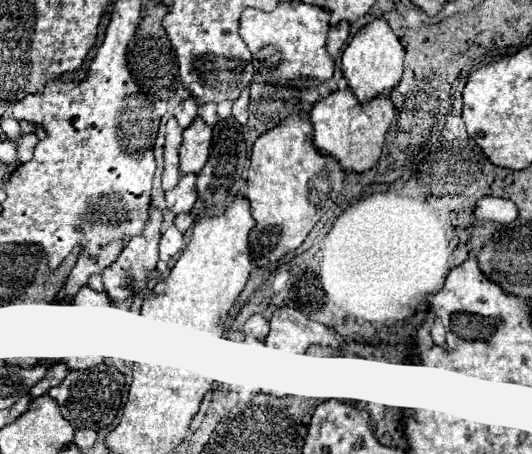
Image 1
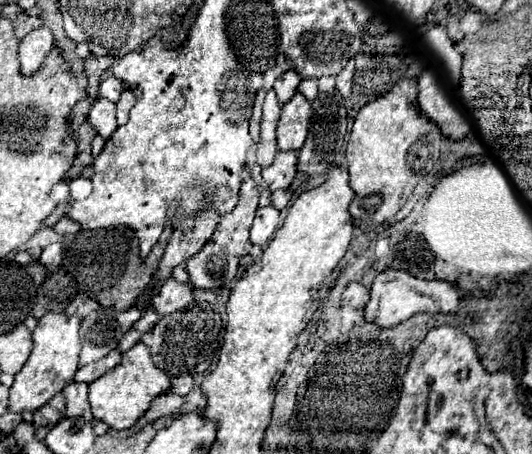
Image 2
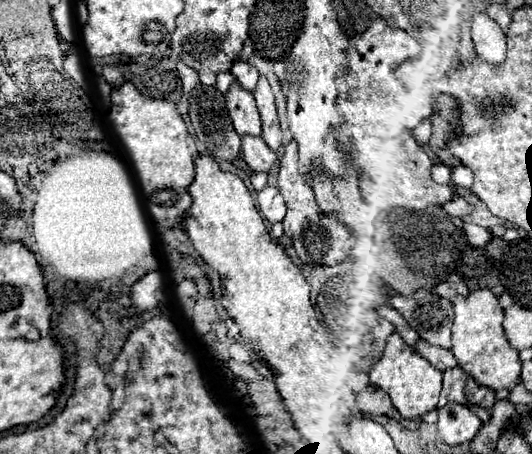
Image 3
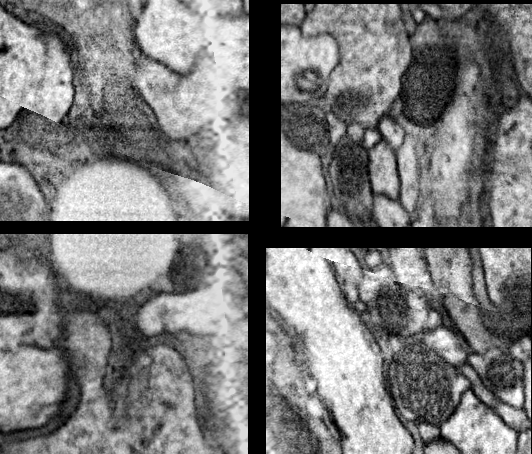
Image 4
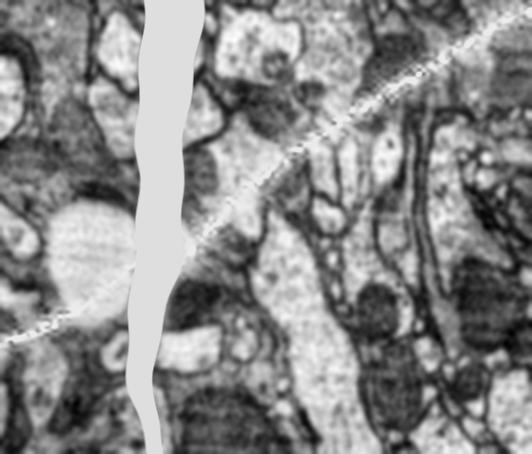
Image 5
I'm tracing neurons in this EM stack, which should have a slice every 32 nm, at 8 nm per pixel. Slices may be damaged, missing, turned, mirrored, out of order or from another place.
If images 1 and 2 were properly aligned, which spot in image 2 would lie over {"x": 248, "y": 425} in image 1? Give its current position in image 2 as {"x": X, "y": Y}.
{"x": 350, "y": 357}

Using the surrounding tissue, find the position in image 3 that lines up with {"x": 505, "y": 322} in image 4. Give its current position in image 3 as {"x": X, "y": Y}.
{"x": 428, "y": 260}

